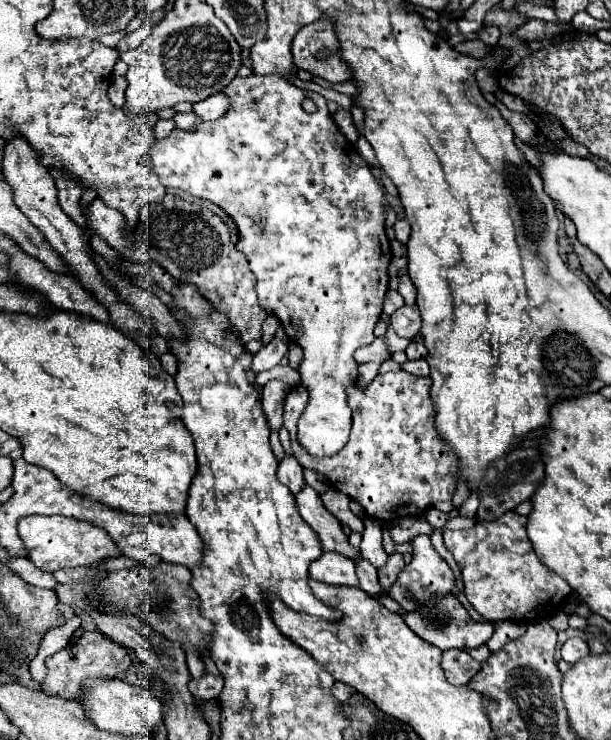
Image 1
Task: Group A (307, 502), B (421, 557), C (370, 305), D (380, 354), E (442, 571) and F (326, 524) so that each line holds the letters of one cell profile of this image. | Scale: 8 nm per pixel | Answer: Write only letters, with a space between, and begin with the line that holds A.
A F
B E
C
D

